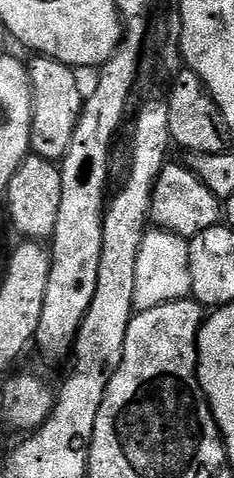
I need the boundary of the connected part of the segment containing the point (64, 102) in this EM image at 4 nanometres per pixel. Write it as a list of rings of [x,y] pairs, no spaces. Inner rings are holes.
[[[41,55],[33,58],[35,61],[28,65],[30,74],[30,91],[34,98],[34,118],[30,128],[30,147],[37,156],[43,157],[46,161],[55,163],[61,162],[62,157],[68,151],[68,143],[72,143],[72,131],[76,131],[78,116],[82,113],[84,104],[84,89],[78,86],[78,77],[71,66],[60,63],[51,57]]]

